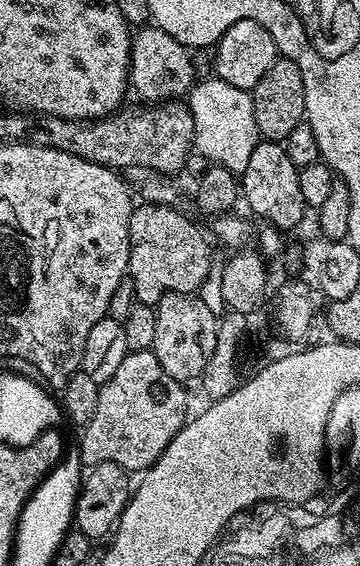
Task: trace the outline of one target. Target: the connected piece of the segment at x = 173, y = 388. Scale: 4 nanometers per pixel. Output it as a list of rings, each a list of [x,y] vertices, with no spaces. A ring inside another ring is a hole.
[[[151,350],[130,352],[119,370],[99,387],[99,407],[95,418],[84,425],[79,441],[81,463],[85,466],[115,462],[130,474],[144,473],[167,450],[169,443],[185,427],[185,392],[182,381],[171,378]]]

